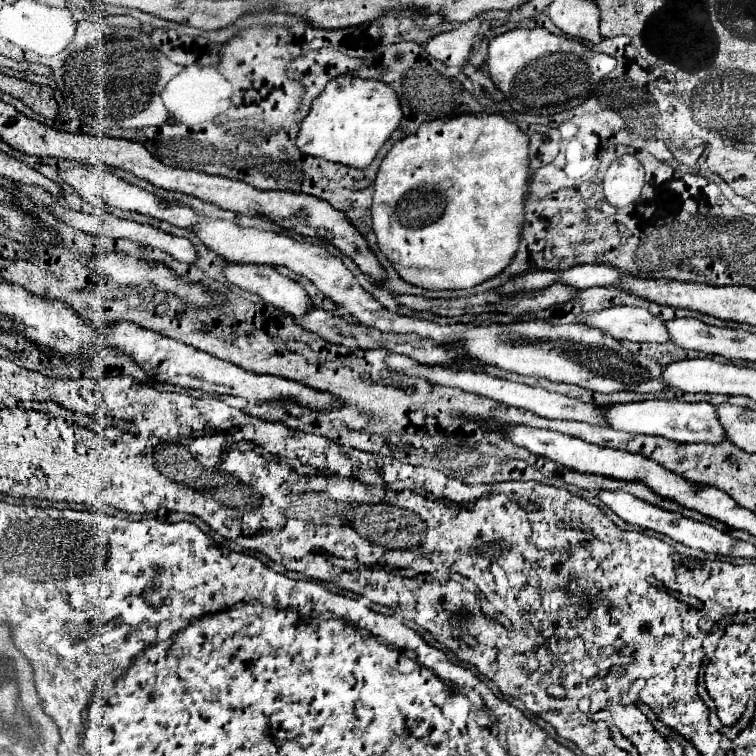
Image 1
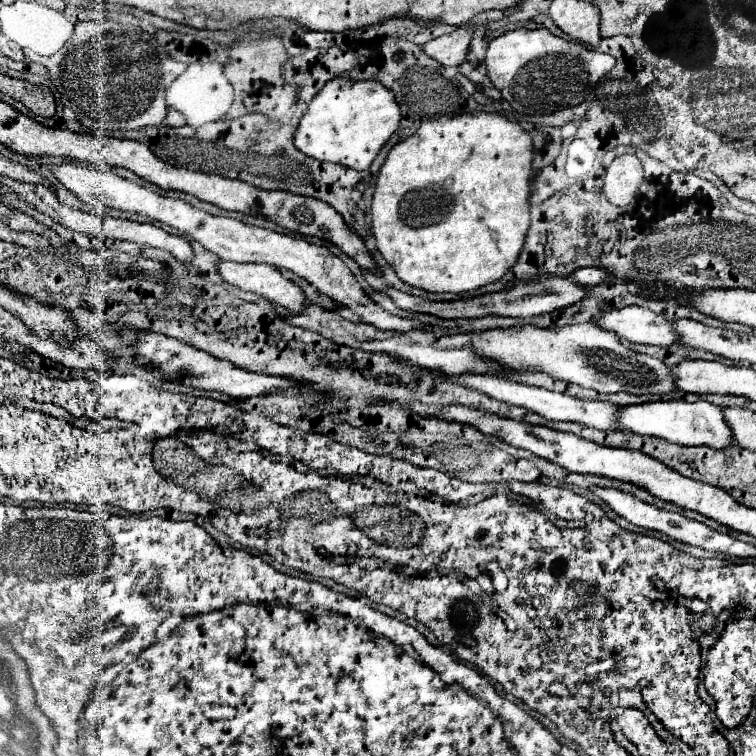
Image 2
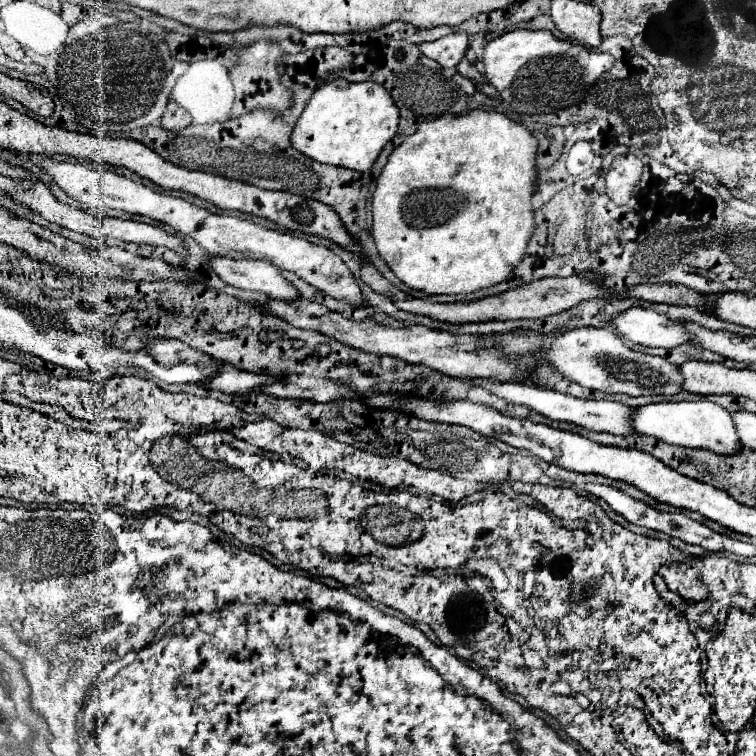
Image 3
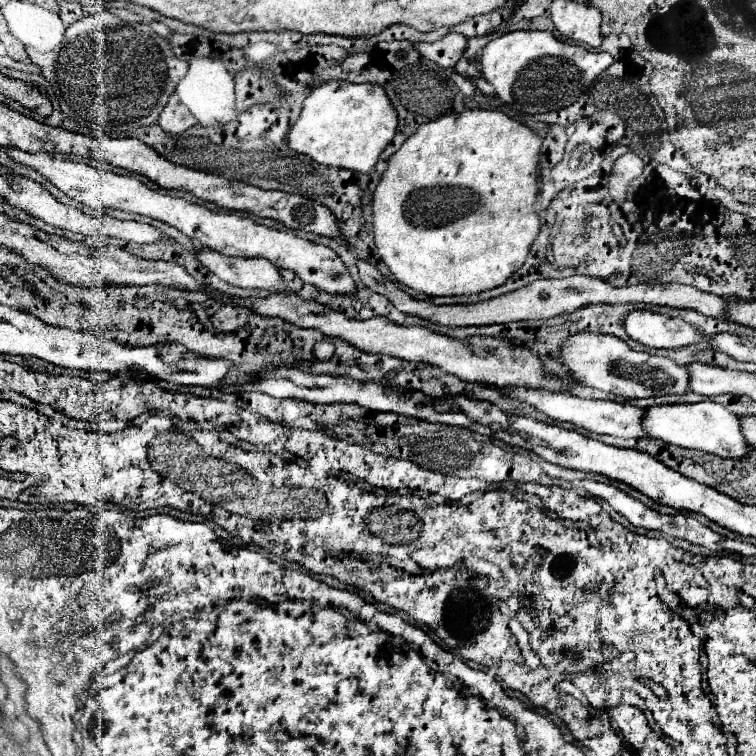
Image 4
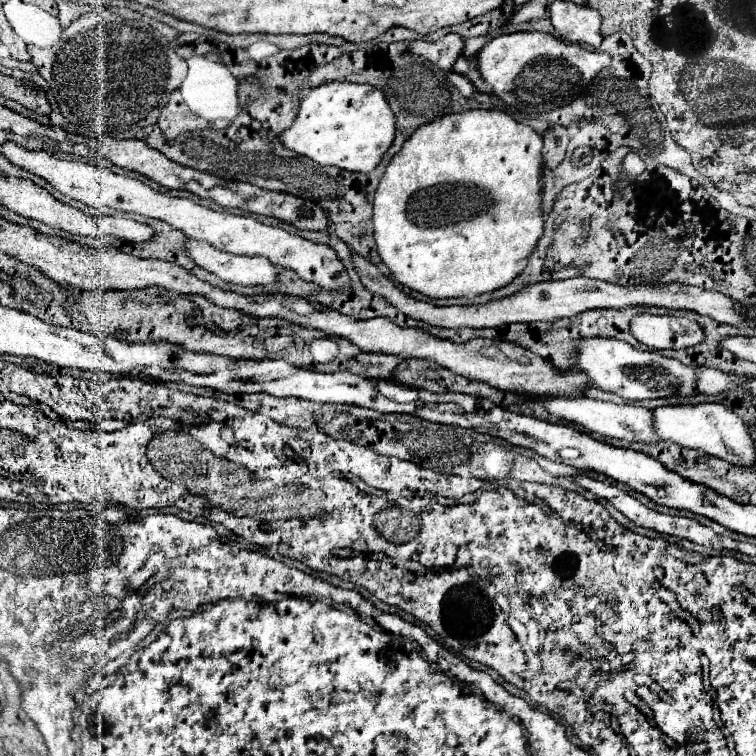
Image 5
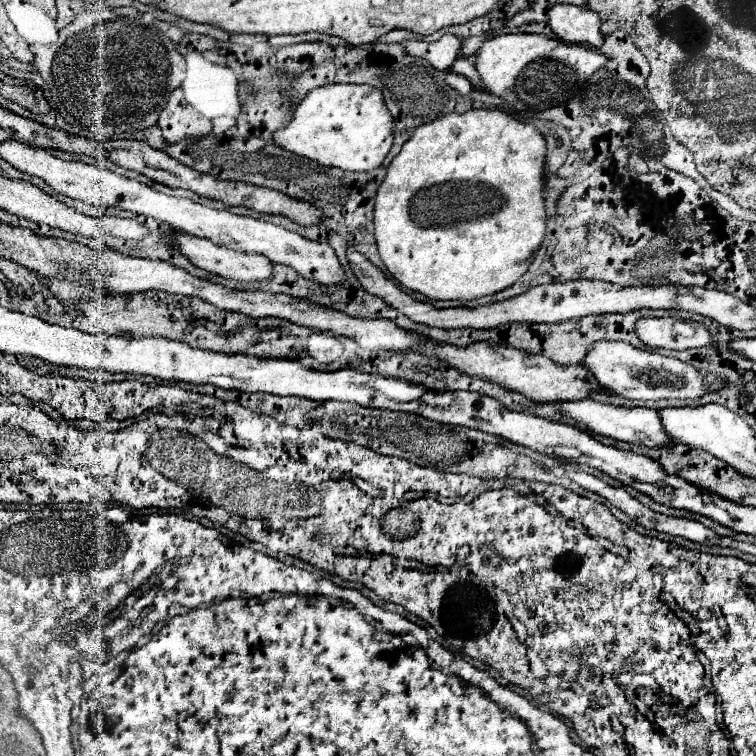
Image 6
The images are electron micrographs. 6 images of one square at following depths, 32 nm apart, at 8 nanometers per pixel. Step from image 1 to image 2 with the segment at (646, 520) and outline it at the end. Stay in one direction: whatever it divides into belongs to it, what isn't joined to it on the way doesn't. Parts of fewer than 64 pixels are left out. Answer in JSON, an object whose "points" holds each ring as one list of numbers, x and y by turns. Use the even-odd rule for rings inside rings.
{"points":[[590,488,606,506,610,506,618,516,622,516,624,520,628,520,630,524,636,524,636,526,642,526,642,528,648,528,648,530,654,530,654,532,662,532,678,542,684,542,688,546,698,546,698,548,704,548,708,552,720,552,720,554,726,554,728,552,728,546,732,544,732,538,728,534,722,534,722,532,714,532,710,526,702,524,702,522,696,522,696,520,690,520,682,514,676,514,676,512,666,512,666,510,658,510,656,506,648,504,648,502,642,502,638,500,636,496,628,494,628,492,622,492,622,490,612,490,612,488]]}

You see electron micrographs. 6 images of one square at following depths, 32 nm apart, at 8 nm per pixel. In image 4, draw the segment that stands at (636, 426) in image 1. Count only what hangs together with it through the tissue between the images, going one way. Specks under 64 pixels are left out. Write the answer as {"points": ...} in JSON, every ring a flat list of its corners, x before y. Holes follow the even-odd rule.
{"points":[[710,400,698,404,658,404,644,410,642,428,648,436,658,438,666,444,696,448,724,458,744,458,748,454,748,444,740,434,740,424,734,414,730,414,722,404,714,404]]}

